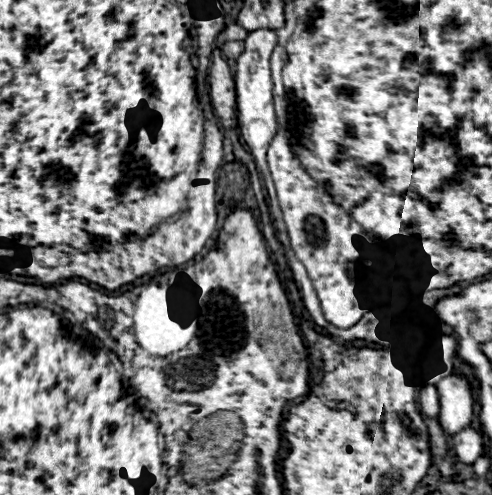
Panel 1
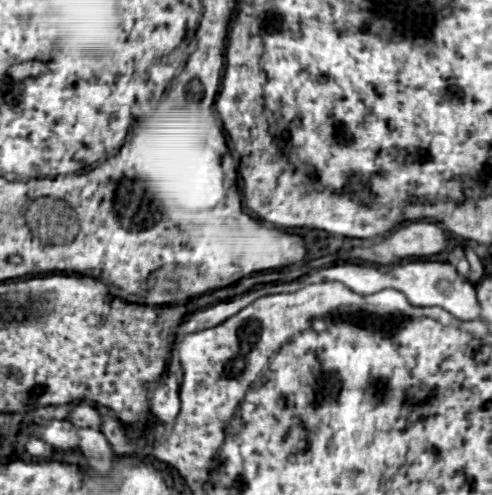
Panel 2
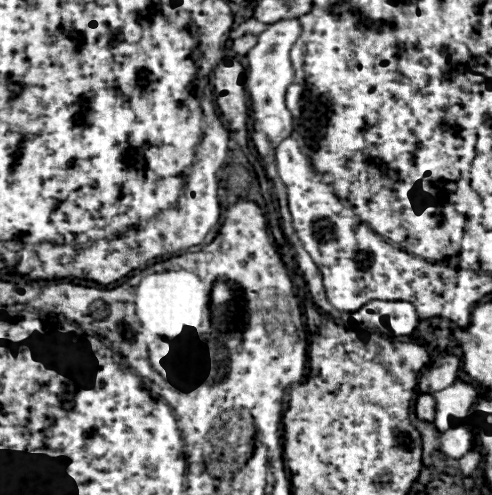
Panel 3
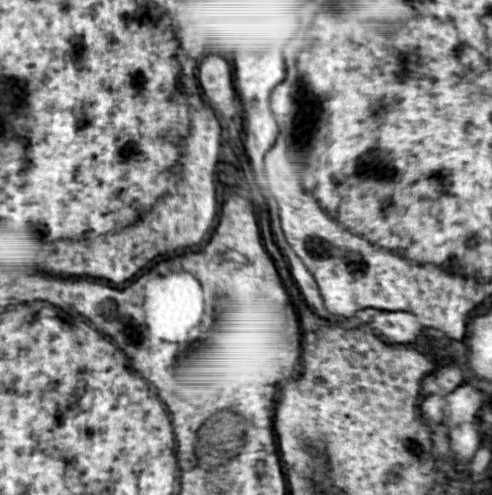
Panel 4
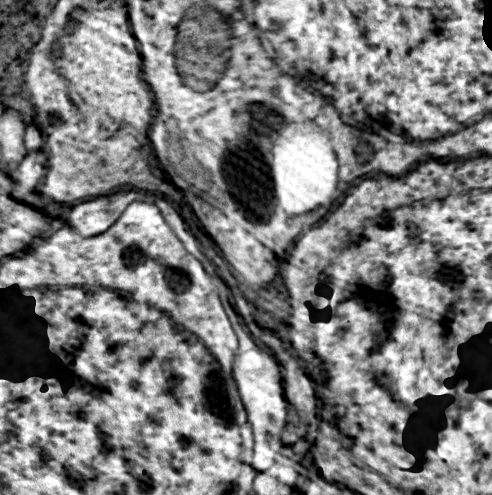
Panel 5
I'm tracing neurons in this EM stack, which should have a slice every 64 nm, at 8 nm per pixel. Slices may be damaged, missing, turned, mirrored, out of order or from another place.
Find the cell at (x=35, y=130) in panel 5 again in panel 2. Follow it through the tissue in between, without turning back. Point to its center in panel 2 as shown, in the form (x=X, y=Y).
(x=86, y=417)

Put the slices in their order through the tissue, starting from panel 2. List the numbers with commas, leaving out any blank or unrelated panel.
2, 4, 3, 1, 5

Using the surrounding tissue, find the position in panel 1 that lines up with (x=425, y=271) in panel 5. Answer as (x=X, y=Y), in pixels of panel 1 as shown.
(x=79, y=182)

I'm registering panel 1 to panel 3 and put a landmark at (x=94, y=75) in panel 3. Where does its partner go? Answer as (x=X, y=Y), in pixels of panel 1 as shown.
(x=99, y=90)

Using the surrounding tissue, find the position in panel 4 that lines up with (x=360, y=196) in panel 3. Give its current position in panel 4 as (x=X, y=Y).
(x=350, y=210)

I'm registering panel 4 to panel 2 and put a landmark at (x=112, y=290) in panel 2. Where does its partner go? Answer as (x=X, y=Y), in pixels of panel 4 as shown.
(x=287, y=372)

